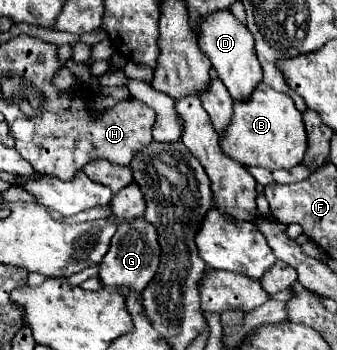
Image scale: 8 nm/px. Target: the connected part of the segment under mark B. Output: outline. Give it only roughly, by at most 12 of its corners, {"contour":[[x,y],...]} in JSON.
{"contour":[[260,83],[234,103],[220,145],[246,167],[304,161],[302,113]]}

